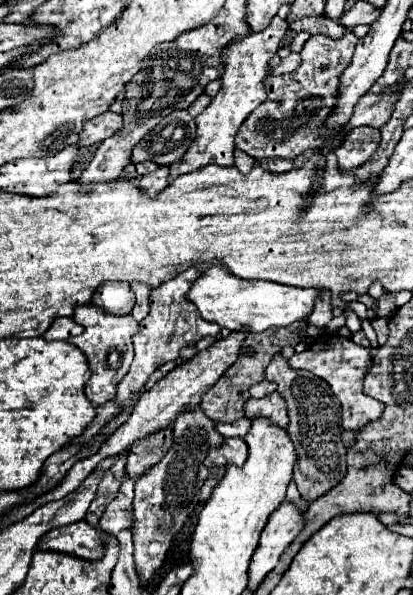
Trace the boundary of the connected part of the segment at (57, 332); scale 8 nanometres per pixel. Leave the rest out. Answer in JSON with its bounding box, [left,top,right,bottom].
[43,317,81,341]

